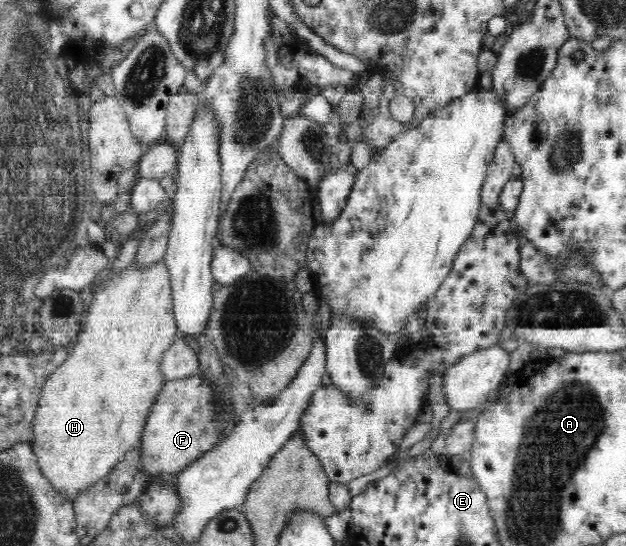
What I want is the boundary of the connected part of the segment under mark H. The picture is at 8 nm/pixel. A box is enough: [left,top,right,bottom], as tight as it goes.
[32,262,178,506]

